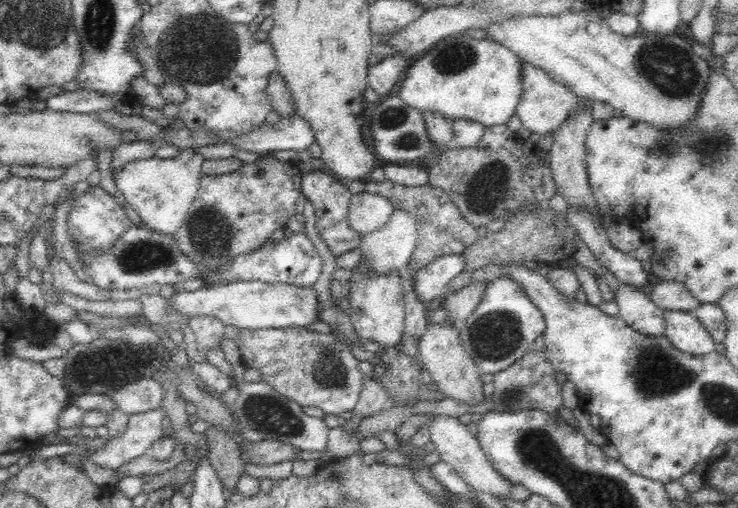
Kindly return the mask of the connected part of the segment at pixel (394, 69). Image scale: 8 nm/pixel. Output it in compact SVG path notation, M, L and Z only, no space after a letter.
M400 54L384 58L369 68L368 87L373 88L381 98L386 97L400 80L400 74L406 70L406 66L408 62Z

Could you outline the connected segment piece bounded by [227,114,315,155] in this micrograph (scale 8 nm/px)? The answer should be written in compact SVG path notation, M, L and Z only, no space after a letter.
M296 114L282 117L276 124L264 121L257 129L227 140L237 150L264 155L275 150L307 150L315 136L305 118Z

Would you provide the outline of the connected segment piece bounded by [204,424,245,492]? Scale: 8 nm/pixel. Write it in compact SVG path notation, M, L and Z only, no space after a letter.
M213 424L208 425L208 429L204 433L206 434L209 463L218 475L224 489L235 492L240 476L245 474L239 446L227 432L216 428Z

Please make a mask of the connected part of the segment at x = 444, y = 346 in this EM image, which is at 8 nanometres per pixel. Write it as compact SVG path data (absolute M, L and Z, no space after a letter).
M428 324L426 329L426 333L418 342L418 356L422 368L430 372L431 380L436 382L439 390L448 398L453 398L457 402L465 402L468 406L485 401L486 396L482 391L482 374L462 347L458 327L447 324Z

